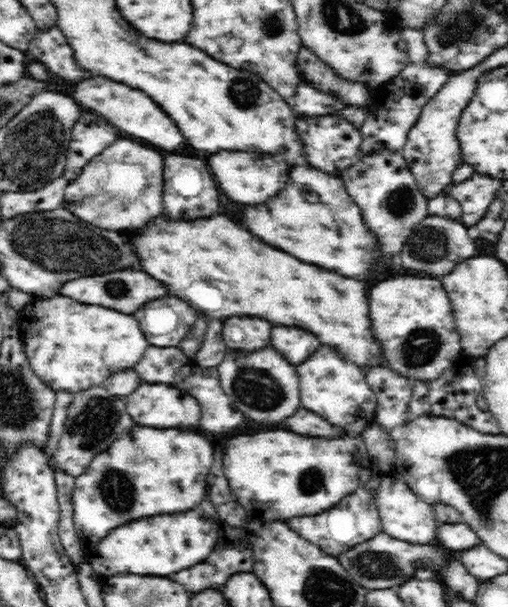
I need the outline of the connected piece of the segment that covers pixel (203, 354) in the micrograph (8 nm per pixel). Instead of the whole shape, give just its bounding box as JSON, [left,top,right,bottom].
[192,319,228,368]

